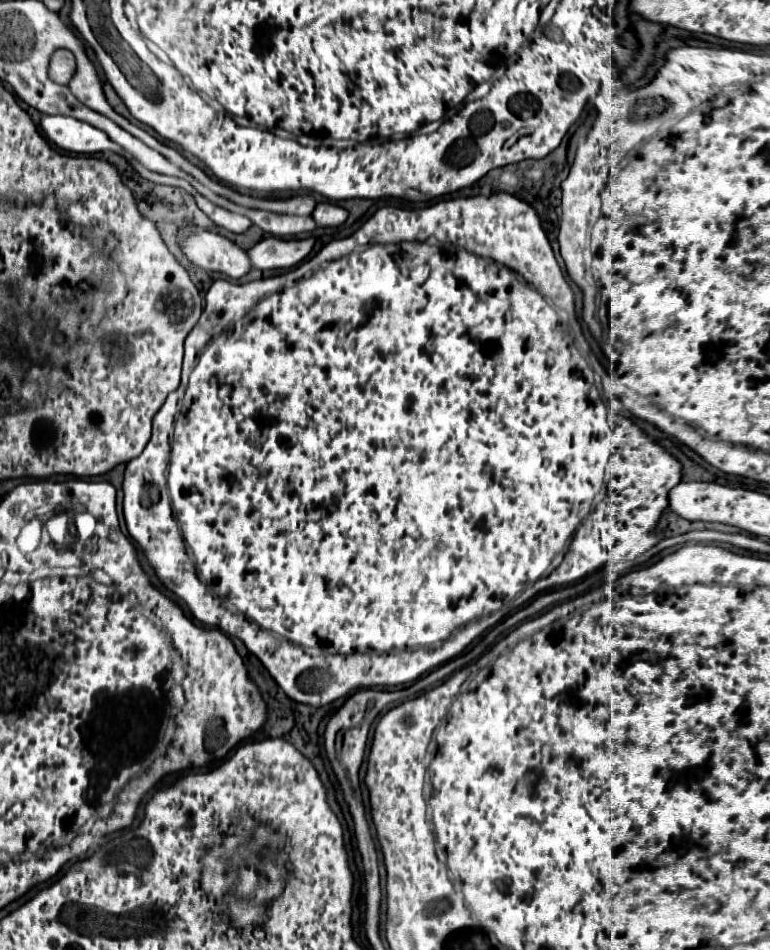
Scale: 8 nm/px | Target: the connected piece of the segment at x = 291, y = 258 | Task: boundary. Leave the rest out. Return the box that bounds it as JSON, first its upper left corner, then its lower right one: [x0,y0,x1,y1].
[249,236,315,270]

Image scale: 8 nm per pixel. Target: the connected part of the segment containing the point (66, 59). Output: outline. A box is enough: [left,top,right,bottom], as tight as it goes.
[49,50,75,84]

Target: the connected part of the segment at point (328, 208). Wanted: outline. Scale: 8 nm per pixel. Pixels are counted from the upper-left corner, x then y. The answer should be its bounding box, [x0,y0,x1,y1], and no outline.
[313,202,347,226]

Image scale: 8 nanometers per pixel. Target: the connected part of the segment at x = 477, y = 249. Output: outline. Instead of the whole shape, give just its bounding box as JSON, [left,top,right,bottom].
[122,192,681,706]

